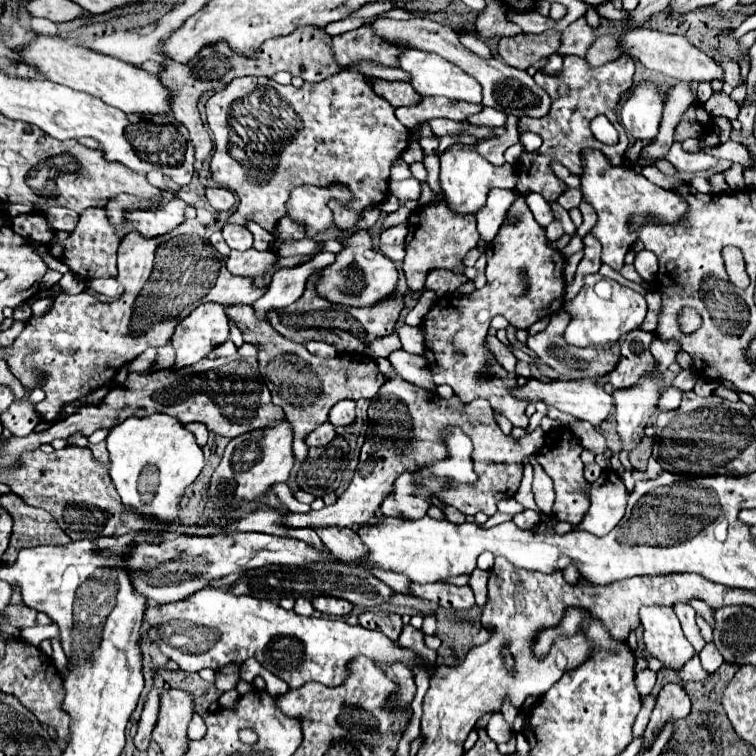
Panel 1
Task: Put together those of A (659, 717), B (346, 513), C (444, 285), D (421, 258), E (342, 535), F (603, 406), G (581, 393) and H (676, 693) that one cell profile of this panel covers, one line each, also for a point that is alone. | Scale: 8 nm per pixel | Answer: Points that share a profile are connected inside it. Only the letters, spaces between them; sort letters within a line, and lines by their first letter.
A H
B
C
D
E
F G

